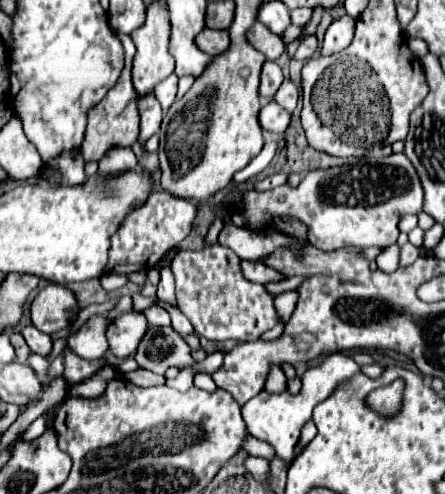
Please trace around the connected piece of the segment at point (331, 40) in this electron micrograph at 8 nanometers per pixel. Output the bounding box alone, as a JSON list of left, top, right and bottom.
[320,16,356,56]

